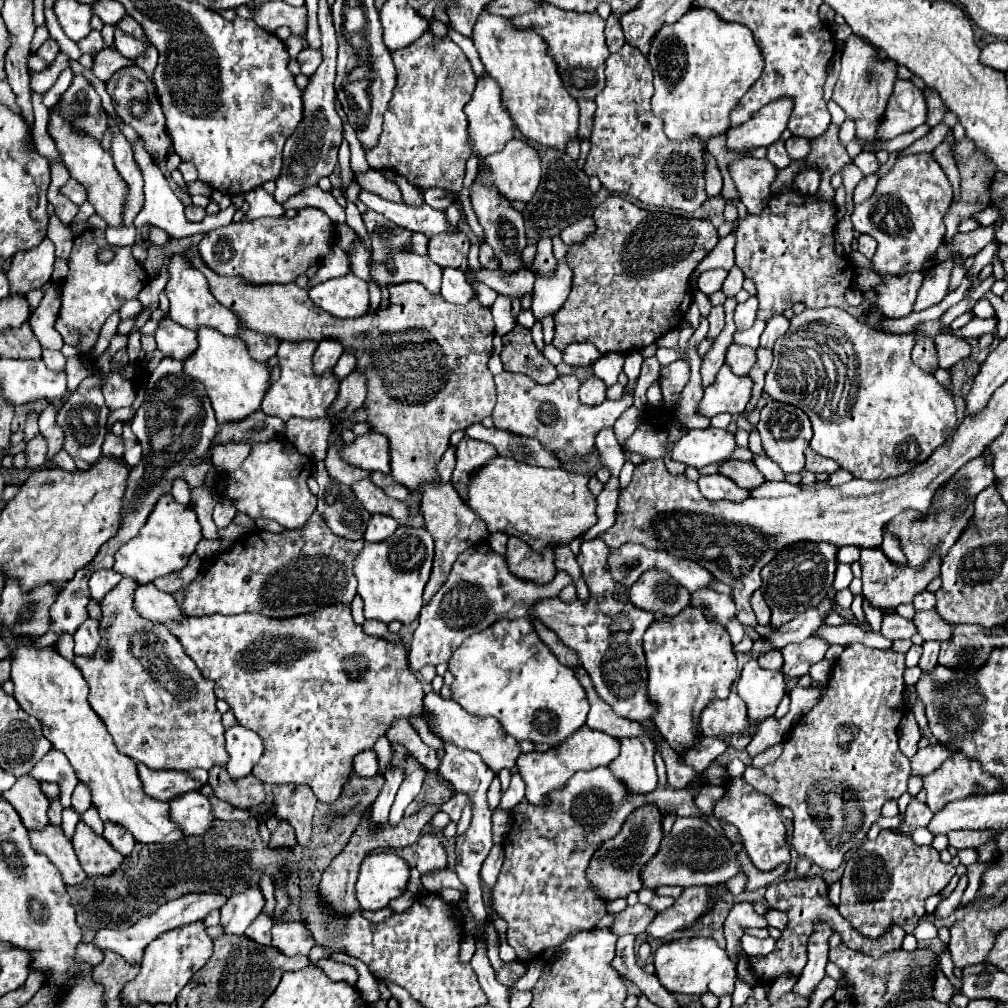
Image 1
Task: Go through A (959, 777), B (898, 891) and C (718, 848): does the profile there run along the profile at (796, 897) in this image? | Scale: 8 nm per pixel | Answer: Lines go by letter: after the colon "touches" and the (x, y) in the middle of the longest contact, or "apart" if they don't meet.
A: apart
B: touches (859, 931)
C: apart

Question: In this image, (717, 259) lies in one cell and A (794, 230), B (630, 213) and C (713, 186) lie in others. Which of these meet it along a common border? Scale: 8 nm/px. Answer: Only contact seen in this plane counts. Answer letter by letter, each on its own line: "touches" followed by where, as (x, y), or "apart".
A: touches (734, 248)
B: touches (698, 264)
C: apart

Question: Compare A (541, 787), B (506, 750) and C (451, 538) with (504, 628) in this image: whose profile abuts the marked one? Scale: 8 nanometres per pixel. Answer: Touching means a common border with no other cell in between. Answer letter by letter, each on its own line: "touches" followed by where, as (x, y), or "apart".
A: touches (570, 736)
B: touches (485, 717)
C: apart

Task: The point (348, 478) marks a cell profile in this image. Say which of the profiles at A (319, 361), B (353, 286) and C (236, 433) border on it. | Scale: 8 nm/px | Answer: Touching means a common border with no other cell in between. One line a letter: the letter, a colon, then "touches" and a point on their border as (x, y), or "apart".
A: apart
B: apart
C: apart

